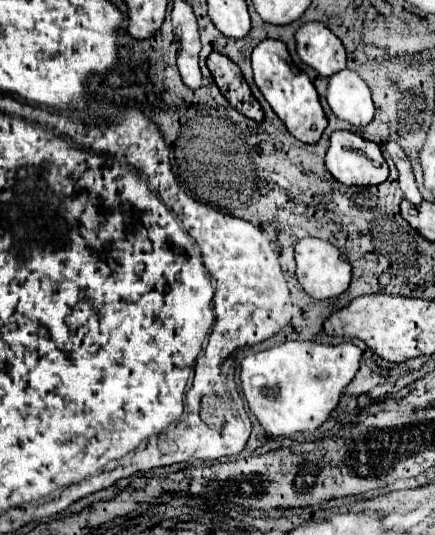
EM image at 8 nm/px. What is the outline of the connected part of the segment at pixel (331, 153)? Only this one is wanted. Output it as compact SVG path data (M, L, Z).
M334 131L330 135L330 147L326 151L326 169L332 173L334 179L346 185L378 185L388 177L388 165L382 157L380 147L352 131Z

